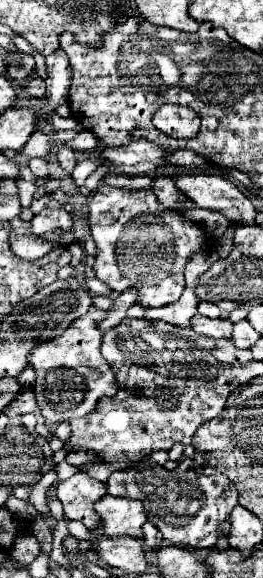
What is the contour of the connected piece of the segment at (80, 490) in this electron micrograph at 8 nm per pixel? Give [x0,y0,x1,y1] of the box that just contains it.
[56,473,106,529]

